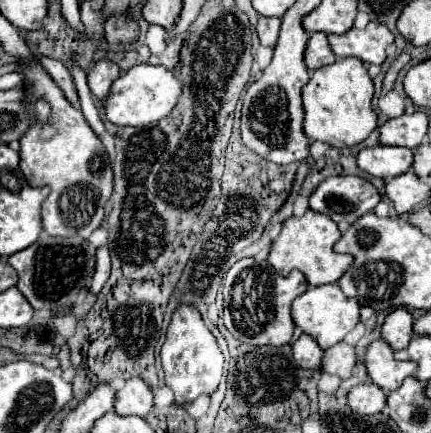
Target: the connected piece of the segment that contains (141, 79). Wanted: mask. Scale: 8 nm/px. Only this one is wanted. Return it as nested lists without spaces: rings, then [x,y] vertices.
[[[136,65],[128,73],[120,75],[112,87],[108,97],[104,99],[106,119],[114,125],[130,125],[130,127],[146,127],[150,123],[160,121],[174,109],[180,97],[180,81],[162,65]]]

